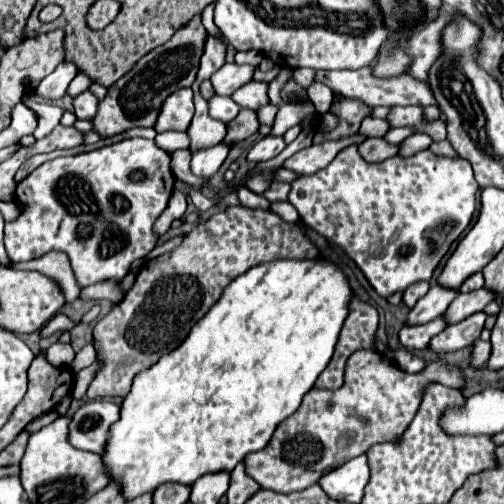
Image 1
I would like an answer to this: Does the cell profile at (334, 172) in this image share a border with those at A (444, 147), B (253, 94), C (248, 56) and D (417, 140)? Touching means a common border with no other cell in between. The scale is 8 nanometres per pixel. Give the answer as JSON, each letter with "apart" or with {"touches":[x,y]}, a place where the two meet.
{"A":{"touches":[442,155]},"B":"apart","C":"apart","D":{"touches":[414,154]}}

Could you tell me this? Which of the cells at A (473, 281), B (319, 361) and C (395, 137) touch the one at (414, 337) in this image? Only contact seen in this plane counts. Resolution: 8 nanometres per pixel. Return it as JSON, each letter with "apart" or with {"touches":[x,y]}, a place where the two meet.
{"A":"apart","B":"apart","C":"apart"}

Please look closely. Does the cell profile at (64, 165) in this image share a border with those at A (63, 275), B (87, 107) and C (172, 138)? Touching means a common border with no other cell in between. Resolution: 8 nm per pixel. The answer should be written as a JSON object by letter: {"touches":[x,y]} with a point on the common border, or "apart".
{"A":{"touches":[41,255]},"B":"apart","C":{"touches":[160,147]}}

